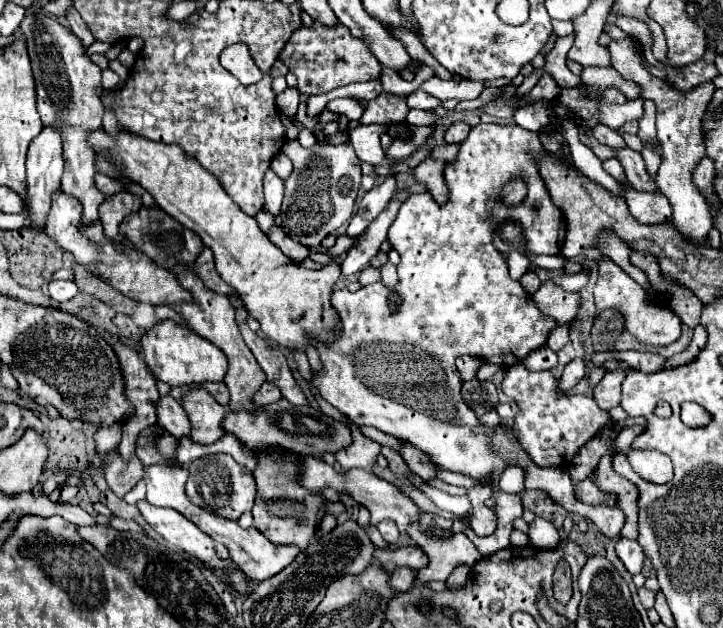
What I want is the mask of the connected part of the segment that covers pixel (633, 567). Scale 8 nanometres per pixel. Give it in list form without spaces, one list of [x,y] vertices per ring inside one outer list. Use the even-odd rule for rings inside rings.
[[[618,539],[616,541],[616,555],[620,557],[620,561],[624,563],[624,567],[628,569],[630,575],[636,575],[642,571],[642,565],[644,565],[644,551],[640,549],[638,541],[634,539]]]

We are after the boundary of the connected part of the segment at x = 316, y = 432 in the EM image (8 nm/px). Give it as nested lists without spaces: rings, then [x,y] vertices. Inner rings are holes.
[[[280,399],[268,407],[260,407],[256,413],[230,411],[224,419],[224,431],[236,435],[240,441],[244,441],[244,445],[254,449],[280,445],[292,453],[312,457],[320,457],[324,453],[338,453],[340,449],[352,445],[350,427],[346,423],[324,415],[320,409],[314,409],[310,405],[292,405],[286,399]]]

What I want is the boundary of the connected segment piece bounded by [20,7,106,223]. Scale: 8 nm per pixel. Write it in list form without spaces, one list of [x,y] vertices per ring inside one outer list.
[[[30,7],[20,25],[20,31],[26,37],[28,55],[32,61],[32,73],[36,79],[38,95],[38,113],[42,117],[42,125],[54,127],[62,135],[62,155],[66,161],[62,191],[72,197],[78,197],[78,201],[82,203],[82,221],[92,223],[98,219],[98,205],[106,199],[106,195],[94,183],[96,151],[88,143],[90,133],[104,129],[104,107],[100,103],[100,67],[90,61],[80,39],[62,23],[50,19],[50,15],[46,15],[44,9]]]

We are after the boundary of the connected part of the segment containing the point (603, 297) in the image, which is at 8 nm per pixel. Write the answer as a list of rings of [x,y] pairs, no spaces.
[[[601,257],[598,266],[599,277],[594,287],[594,319],[600,318],[605,310],[615,307],[622,311],[628,331],[634,337],[638,337],[642,343],[668,345],[668,343],[672,343],[672,341],[676,341],[680,337],[682,321],[668,307],[658,307],[658,305],[652,305],[650,301],[646,301],[644,289],[640,289],[636,285],[636,281],[631,279],[610,258]]]

